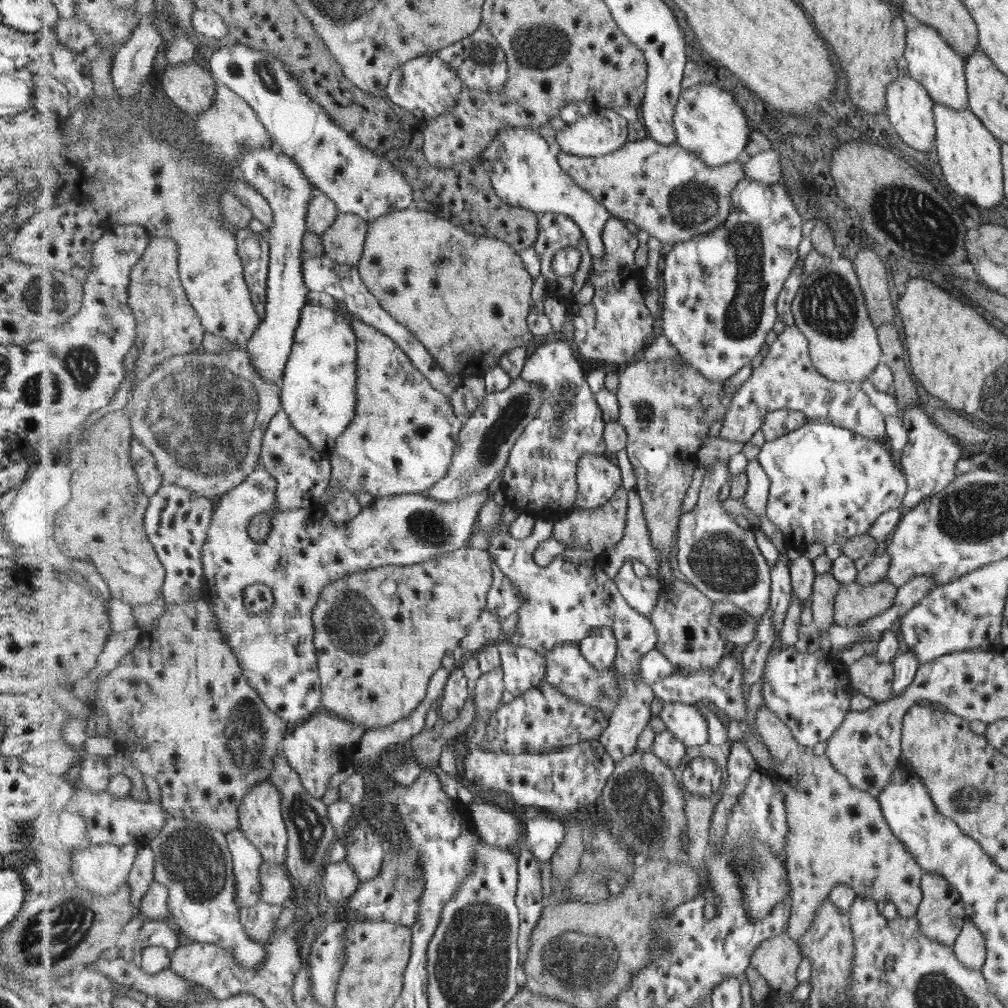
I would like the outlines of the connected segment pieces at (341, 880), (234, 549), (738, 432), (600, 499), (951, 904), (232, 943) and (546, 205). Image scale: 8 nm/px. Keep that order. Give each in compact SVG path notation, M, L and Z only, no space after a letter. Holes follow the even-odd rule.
M347 859L336 863L329 862L322 879L325 898L329 904L340 907L358 891L361 882L359 873L355 871L355 867Z
M259 462L253 474L249 476L248 480L237 486L232 492L226 494L215 501L216 510L213 514L212 527L209 530L209 536L207 536L207 543L203 548L203 582L205 585L209 585L209 592L211 594L211 599L213 599L213 611L216 612L216 620L220 624L220 630L227 635L227 641L231 643L233 647L233 652L235 655L241 656L239 658L239 663L241 663L241 668L245 677L249 683L252 684L253 688L257 689L259 696L264 700L264 703L268 705L273 712L276 712L281 716L281 718L287 720L289 724L293 725L297 720L307 720L307 718L312 718L315 714L322 711L323 701L323 687L321 687L321 677L319 672L319 655L317 655L317 649L315 648L315 634L316 634L316 624L314 624L313 616L315 606L319 598L321 598L321 592L323 588L326 588L328 584L336 582L345 575L354 575L359 571L365 571L369 569L376 569L379 567L384 567L387 565L413 565L421 564L433 559L439 554L445 554L447 552L454 552L455 550L461 550L469 546L469 538L471 538L471 532L473 532L473 526L475 522L478 522L478 515L481 508L486 502L488 502L489 492L484 491L479 495L469 496L467 499L462 499L461 501L455 503L443 503L441 501L435 501L431 499L427 493L425 494L413 494L413 495L402 495L402 496L389 496L389 497L379 497L374 498L371 506L363 508L362 512L349 524L347 525L337 525L333 518L330 517L327 510L322 506L313 506L308 508L301 508L295 511L286 510L276 510L278 508L278 483L277 477L273 473L270 473L265 469L265 463ZM274 511L273 520L271 524L271 530L268 533L268 537L263 542L255 542L251 536L249 536L249 524L251 520L263 512ZM253 584L265 584L273 590L275 597L275 603L269 609L265 609L258 614L250 614L245 608L245 588L253 586Z
M786 325L777 339L769 346L762 363L753 370L751 377L737 390L729 412L725 414L719 433L729 442L745 442L762 430L767 415L781 409L793 409L805 413L809 419L831 421L843 428L873 440L884 440L885 414L865 394L863 383L851 381L833 382L819 372L810 356L808 336L797 325Z
M586 453L577 464L580 494L576 510L604 507L623 487L622 472L614 457Z
M927 871L921 876L921 891L924 898L915 916L920 931L929 939L951 947L967 914L960 893L937 873Z
M169 815L165 827L150 842L155 853L155 881L165 885L169 891L169 922L194 942L217 944L219 947L233 951L242 968L258 970L260 964L267 958L265 946L251 940L241 923L241 911L235 901L237 894L236 876L233 856L227 842L227 833L221 832L201 823L190 823L188 819Z
M505 127L478 158L485 166L495 194L510 206L521 207L541 216L555 212L569 216L579 224L588 240L594 259L605 255L604 230L612 212L560 165L558 155L551 152L551 144L539 134L537 129L525 127Z

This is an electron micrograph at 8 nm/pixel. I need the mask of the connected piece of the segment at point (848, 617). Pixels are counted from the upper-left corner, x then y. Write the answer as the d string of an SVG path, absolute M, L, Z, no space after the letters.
M885 578L869 586L861 586L856 580L841 585L834 606L836 624L851 629L883 614L892 606L896 591Z

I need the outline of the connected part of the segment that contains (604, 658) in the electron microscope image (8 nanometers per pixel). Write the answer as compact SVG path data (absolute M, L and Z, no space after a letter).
M609 626L597 628L581 643L581 654L599 670L605 672L619 656L619 643Z

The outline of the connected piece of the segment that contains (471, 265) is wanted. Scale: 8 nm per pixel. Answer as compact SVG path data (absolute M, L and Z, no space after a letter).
M413 205L400 211L391 211L387 214L369 222L369 230L364 246L364 254L358 264L363 283L379 299L381 306L390 312L403 326L406 326L421 339L423 345L431 351L431 355L438 360L443 368L451 374L457 374L461 380L467 376L478 376L485 378L485 374L501 364L501 356L507 352L521 348L533 340L533 333L528 325L528 316L533 312L532 290L534 288L534 278L525 267L525 261L510 244L499 238L489 238L489 236L477 236L467 232L451 222L437 216L434 212L420 209Z

